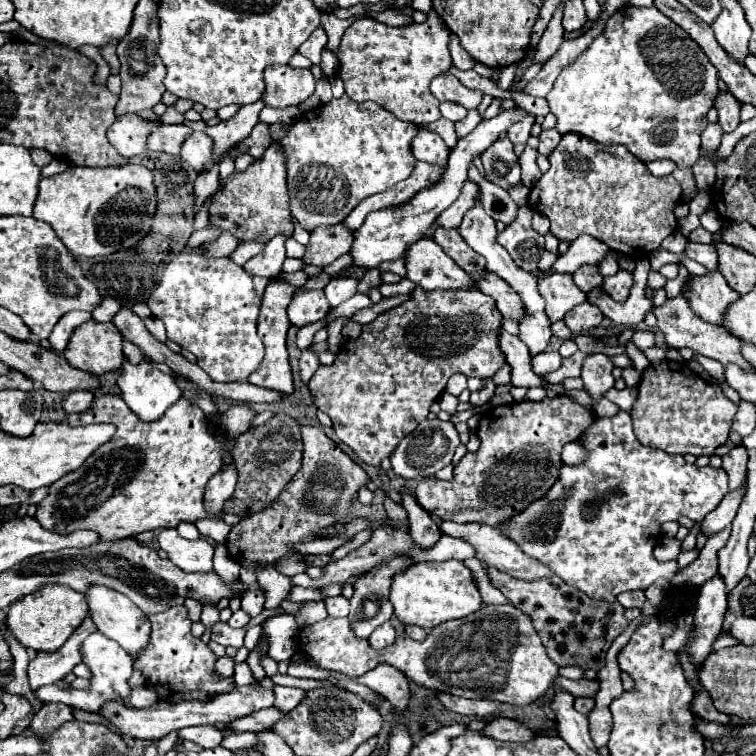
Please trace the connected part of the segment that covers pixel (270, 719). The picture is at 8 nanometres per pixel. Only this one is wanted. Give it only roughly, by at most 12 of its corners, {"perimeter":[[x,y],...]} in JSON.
{"perimeter":[[261,709],[233,723],[229,729],[265,731],[271,729],[285,713],[279,709]]}

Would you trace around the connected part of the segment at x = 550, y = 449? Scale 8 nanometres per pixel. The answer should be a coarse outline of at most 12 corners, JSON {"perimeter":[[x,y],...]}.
{"perimeter":[[565,395],[491,407],[479,451],[417,503],[493,527],[553,487],[593,411]]}

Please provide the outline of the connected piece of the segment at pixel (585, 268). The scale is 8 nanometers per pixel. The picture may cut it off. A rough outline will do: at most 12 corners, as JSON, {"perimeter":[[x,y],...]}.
{"perimeter":[[581,265],[573,281],[587,293],[601,285],[597,265]]}

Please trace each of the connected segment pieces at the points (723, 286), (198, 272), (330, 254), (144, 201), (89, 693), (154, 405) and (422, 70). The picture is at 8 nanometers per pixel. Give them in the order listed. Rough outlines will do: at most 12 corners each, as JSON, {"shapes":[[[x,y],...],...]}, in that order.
{"shapes":[[[713,269],[685,285],[691,309],[709,323],[723,323],[725,305],[739,299]],[[185,247],[147,301],[213,381],[265,355],[261,297],[231,257]],[[343,223],[317,227],[303,261],[327,267],[351,249]],[[135,163],[41,177],[33,217],[73,255],[151,229],[157,189]],[[95,631],[83,641],[83,663],[93,673],[85,691],[45,685],[43,703],[59,701],[99,711],[129,695],[133,659]],[[125,359],[117,385],[145,421],[182,394],[149,359]],[[347,27],[337,75],[353,101],[421,125],[441,117],[429,91],[453,65],[451,31]]]}

